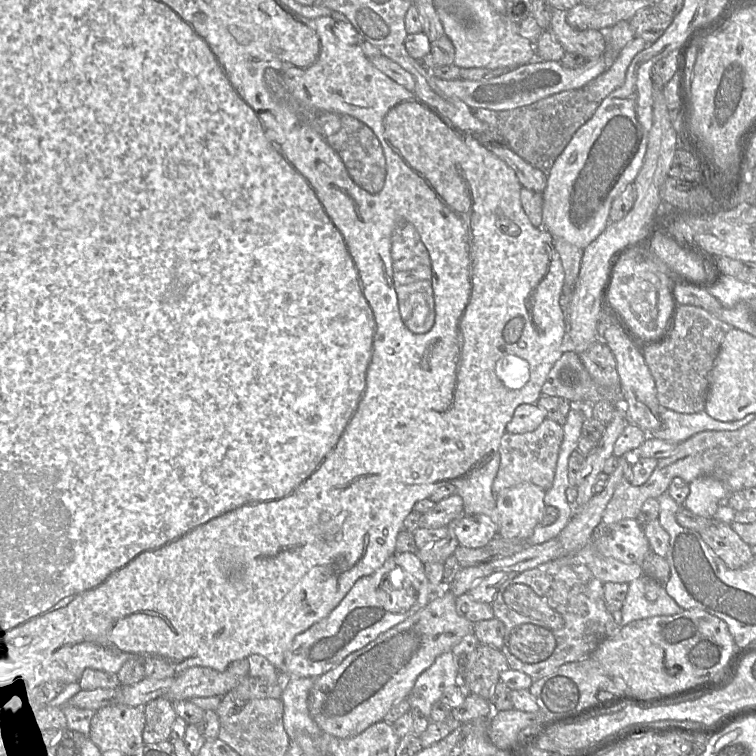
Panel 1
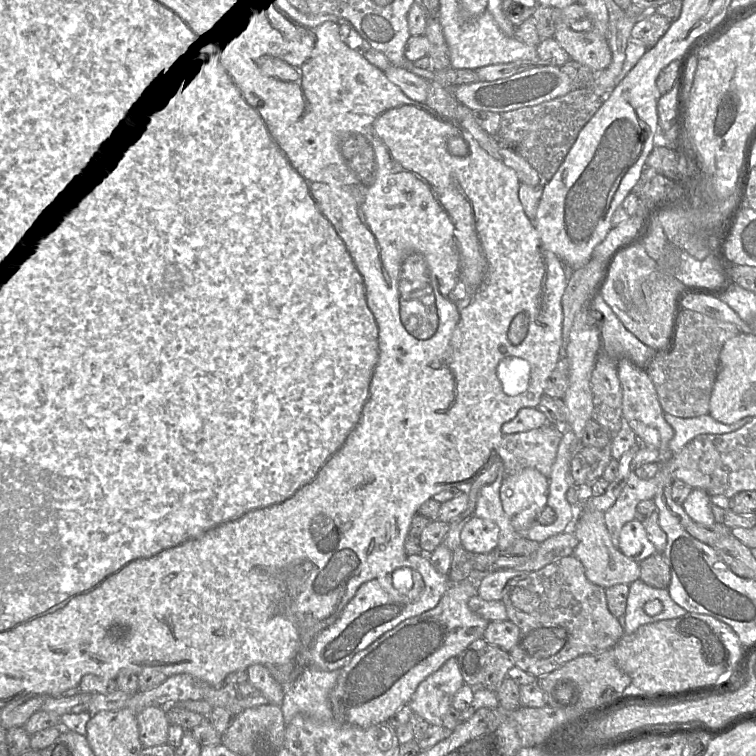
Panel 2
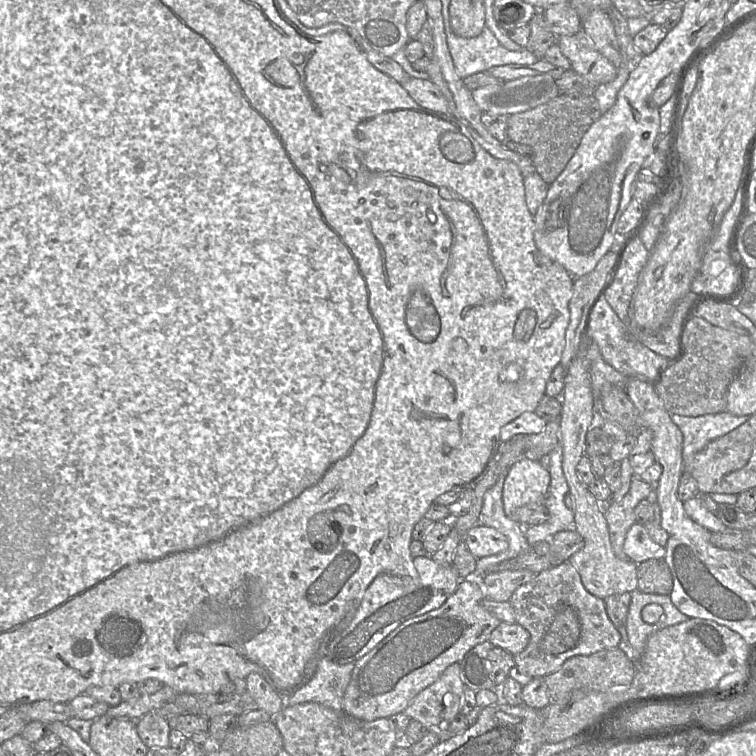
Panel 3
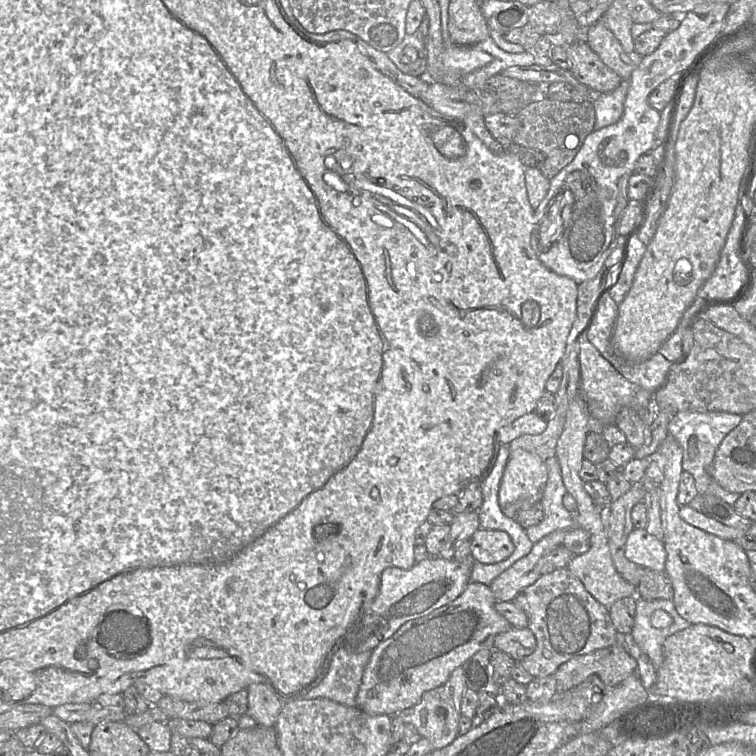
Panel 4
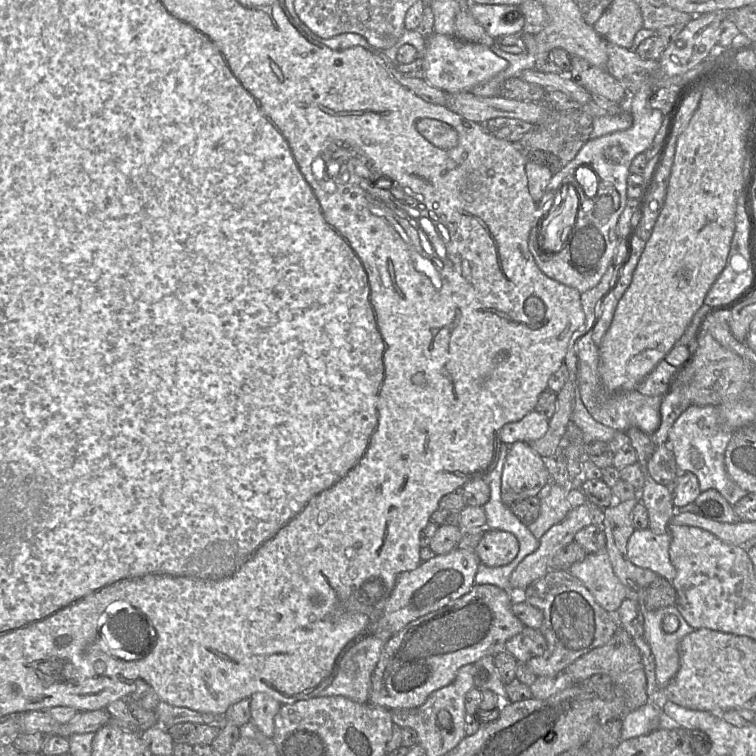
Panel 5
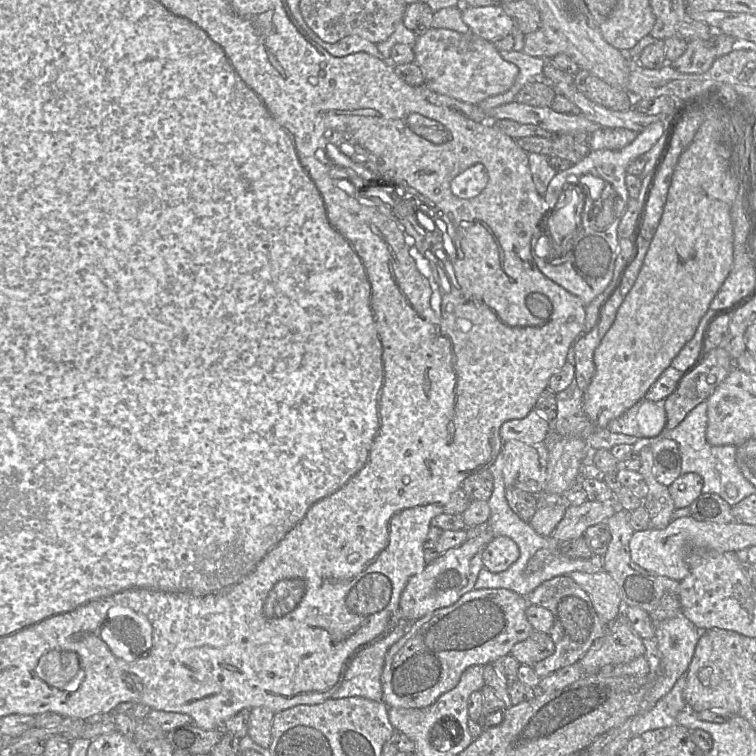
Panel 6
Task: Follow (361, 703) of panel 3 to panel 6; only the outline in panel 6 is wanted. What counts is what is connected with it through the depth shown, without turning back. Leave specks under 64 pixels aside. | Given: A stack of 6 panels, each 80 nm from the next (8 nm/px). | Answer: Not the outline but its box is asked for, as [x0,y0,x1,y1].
[381,588,535,708]

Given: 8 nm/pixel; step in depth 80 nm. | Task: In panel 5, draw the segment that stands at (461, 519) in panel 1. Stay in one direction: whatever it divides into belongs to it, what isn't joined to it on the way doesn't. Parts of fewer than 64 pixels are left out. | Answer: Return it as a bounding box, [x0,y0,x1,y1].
[475,529,519,567]

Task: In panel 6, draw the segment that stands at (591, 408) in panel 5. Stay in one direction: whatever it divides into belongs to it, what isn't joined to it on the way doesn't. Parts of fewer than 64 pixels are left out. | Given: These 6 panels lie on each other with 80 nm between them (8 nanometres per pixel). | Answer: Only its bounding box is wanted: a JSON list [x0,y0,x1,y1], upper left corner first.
[574,325,666,440]

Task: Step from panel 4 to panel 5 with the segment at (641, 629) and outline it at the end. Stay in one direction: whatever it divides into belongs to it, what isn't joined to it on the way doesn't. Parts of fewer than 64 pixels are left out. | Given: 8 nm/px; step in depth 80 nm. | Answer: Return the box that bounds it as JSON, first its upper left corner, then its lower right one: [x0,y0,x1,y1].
[639,603,695,688]

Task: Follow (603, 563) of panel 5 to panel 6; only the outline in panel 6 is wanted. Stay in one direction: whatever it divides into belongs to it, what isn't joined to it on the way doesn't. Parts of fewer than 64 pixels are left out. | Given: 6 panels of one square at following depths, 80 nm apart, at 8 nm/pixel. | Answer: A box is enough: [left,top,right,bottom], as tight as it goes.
[570,570,623,625]

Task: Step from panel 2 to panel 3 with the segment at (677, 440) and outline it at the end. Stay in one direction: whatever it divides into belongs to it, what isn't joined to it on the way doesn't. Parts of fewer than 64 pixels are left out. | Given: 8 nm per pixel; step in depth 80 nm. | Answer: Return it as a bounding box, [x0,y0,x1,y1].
[672,412,749,470]

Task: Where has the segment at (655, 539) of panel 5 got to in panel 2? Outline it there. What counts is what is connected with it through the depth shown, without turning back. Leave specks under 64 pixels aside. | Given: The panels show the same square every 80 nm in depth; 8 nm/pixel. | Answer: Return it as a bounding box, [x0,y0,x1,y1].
[618,519,658,563]

